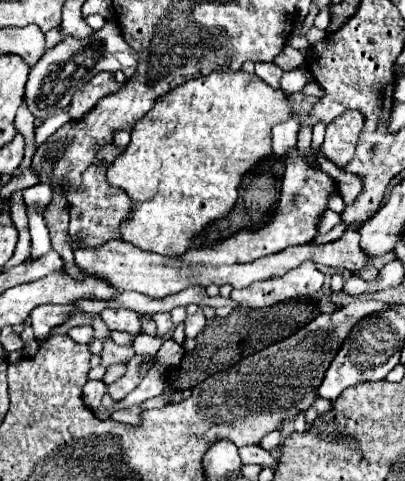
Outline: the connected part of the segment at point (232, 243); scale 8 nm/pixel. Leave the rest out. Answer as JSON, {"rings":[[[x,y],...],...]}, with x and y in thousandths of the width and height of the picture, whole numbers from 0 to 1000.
{"rings":[[[741,316],[716,320],[716,333],[711,333],[706,358],[701,358],[701,374],[696,374],[696,407],[691,407],[686,432],[681,432],[667,466],[657,466],[637,482],[612,482],[612,478],[588,482],[573,495],[538,503],[528,511],[514,511],[514,516],[464,520],[454,532],[444,532],[444,541],[469,545],[469,549],[533,549],[533,553],[602,549],[602,545],[622,545],[642,532],[691,524],[711,511],[760,507],[780,491],[780,470],[790,462],[790,445],[805,437],[805,416],[810,416],[810,403],[820,403],[820,399],[830,399],[830,383],[810,362],[800,362],[790,349],[760,345]]]}

